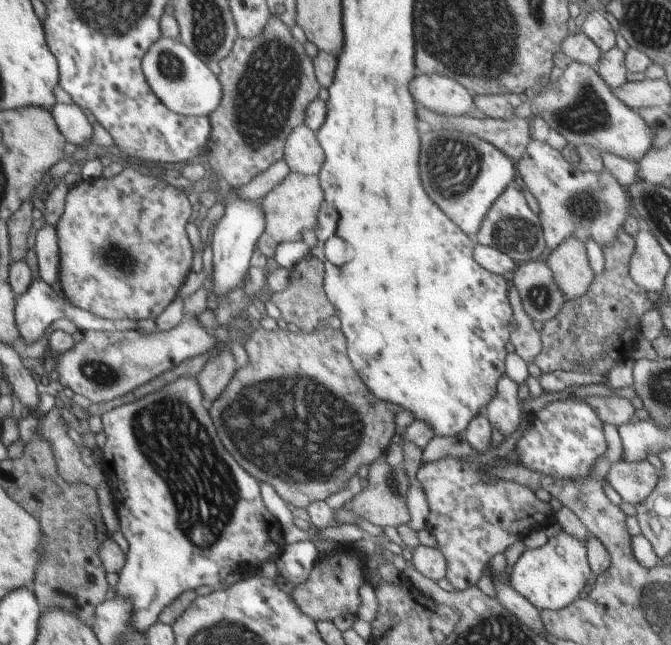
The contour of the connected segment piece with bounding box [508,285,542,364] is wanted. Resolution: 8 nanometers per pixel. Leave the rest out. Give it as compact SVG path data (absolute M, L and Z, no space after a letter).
M510 286L508 297L510 298L511 308L514 308L511 344L514 353L528 364L542 349L540 333L533 329L532 320L523 310L517 287Z

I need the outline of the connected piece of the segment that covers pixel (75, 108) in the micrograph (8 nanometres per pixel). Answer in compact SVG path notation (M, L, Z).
M75 102L71 104L55 104L53 110L54 119L69 143L79 147L93 143L92 117Z

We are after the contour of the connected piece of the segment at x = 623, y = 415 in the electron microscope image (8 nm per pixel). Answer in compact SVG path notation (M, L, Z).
M585 396L582 399L589 405L591 412L603 422L618 427L634 418L633 406L629 399L619 396Z

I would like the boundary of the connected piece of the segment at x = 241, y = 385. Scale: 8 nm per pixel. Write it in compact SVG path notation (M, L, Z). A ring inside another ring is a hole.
M328 324L319 325L308 333L301 331L293 333L287 328L280 329L279 327L266 330L260 326L253 330L248 340L243 344L243 348L247 353L249 362L244 368L236 368L223 392L210 404L209 416L211 416L211 422L215 424L215 430L217 430L221 444L225 446L225 450L233 456L233 460L237 460L237 464L247 474L255 476L259 482L263 480L267 484L271 484L282 501L305 509L310 502L323 501L330 494L345 489L347 478L356 474L356 470L360 466L374 464L383 457L385 448L389 445L389 439L395 434L396 426L393 423L393 415L400 410L399 406L379 400L368 391L355 368L349 364L349 357L345 354L345 338L340 330L333 329Z

